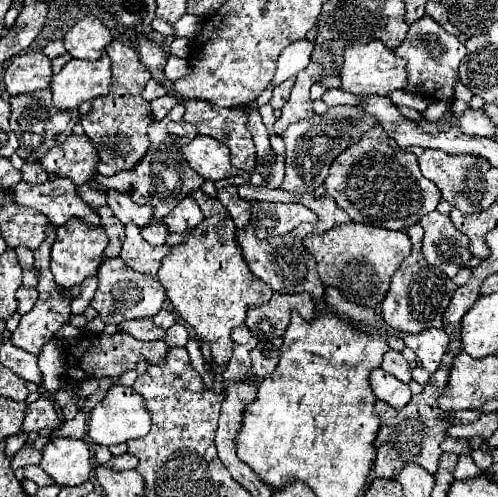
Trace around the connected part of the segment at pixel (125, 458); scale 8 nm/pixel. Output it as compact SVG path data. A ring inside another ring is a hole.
M122 454L122 456L114 456L110 462L106 462L104 464L106 468L114 468L114 470L136 470L136 466L138 466L138 460L136 460L136 456L132 456L132 454Z

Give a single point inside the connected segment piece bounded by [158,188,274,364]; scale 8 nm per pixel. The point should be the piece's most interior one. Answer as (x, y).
(209, 283)

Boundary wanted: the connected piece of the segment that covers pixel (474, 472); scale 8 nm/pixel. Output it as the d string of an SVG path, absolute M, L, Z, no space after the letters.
M460 456L460 458L458 458L458 464L454 466L454 472L452 472L452 476L458 478L458 480L474 478L474 476L478 476L478 474L482 474L482 470L474 464L474 460L472 460L470 456Z

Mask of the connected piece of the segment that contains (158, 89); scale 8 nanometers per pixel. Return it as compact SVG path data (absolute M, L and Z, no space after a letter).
M154 79L149 80L146 84L146 88L144 88L144 92L142 92L142 96L148 100L148 102L152 102L154 98L158 98L158 96L164 96L168 90L159 84Z

